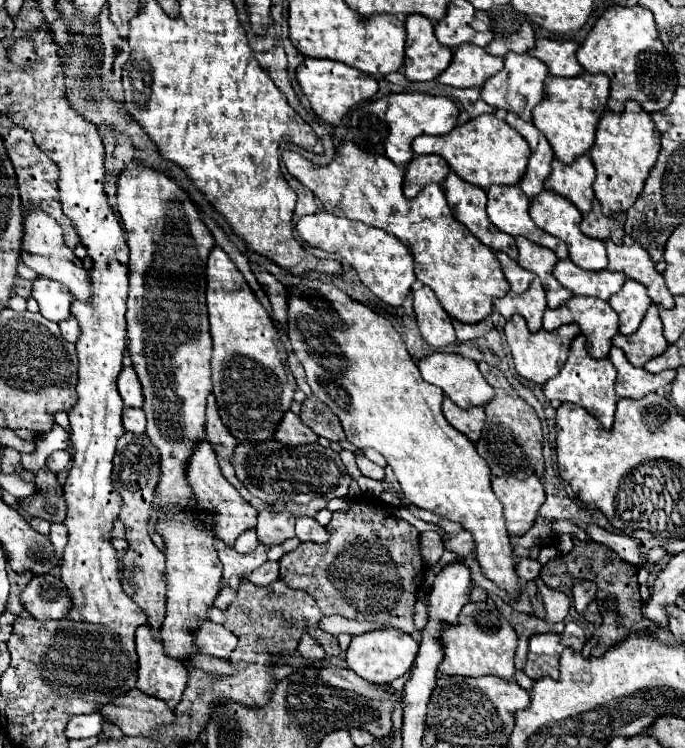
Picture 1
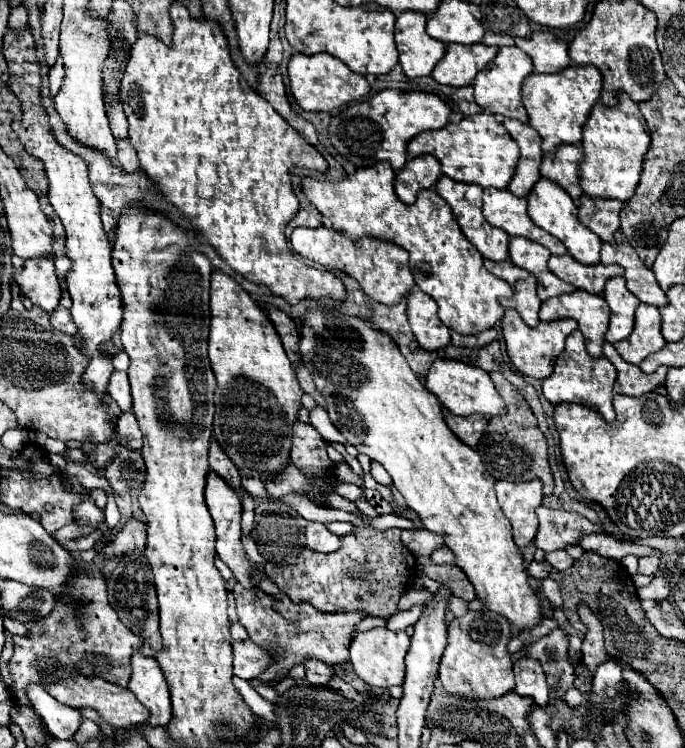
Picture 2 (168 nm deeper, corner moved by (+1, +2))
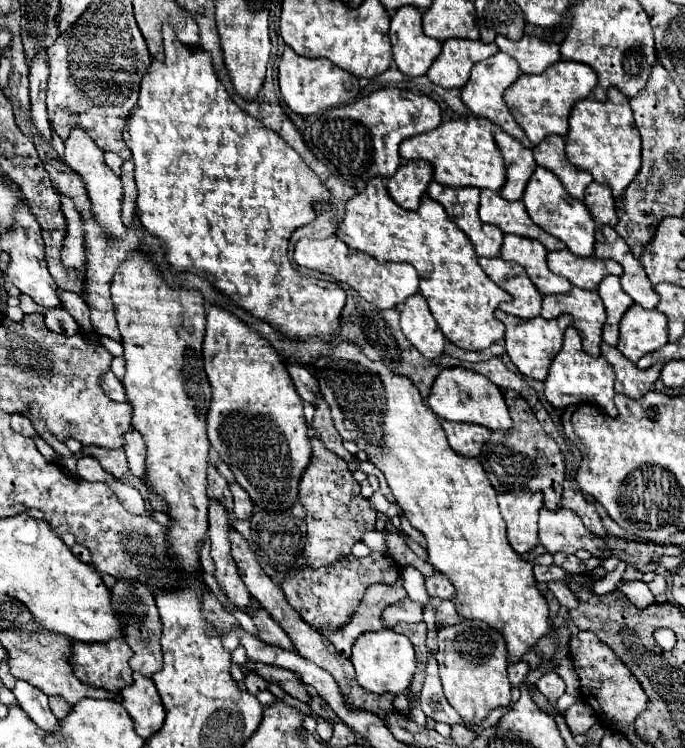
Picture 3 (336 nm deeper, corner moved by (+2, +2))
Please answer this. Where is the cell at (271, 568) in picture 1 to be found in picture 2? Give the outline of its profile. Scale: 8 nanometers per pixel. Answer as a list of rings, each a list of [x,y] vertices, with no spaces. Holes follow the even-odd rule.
[[[210,471],[206,477],[206,505],[208,505],[208,511],[210,511],[214,525],[216,525],[216,553],[218,553],[218,557],[232,569],[232,573],[240,585],[244,585],[246,589],[252,589],[256,585],[254,573],[258,573],[258,569],[248,561],[248,557],[242,549],[242,543],[240,543],[240,537],[242,537],[242,533],[240,533],[242,501],[238,497],[238,493],[226,481],[222,481],[222,477],[218,477],[214,471]]]

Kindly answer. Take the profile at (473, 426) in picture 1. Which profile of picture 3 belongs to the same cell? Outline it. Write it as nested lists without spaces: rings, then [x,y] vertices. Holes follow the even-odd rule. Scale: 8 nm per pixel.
[[[443,421],[441,425],[447,433],[449,445],[453,447],[457,455],[477,457],[481,453],[481,443],[475,443],[475,435],[483,427],[473,425],[473,423],[451,423],[451,421]]]

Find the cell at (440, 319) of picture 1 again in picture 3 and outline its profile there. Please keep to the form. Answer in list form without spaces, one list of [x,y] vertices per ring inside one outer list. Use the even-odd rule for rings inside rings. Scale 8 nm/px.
[[[415,293],[413,297],[409,297],[401,305],[399,315],[401,315],[401,329],[405,337],[415,345],[415,349],[421,351],[425,359],[435,359],[443,353],[445,337],[437,327],[427,307],[427,301],[421,293]]]

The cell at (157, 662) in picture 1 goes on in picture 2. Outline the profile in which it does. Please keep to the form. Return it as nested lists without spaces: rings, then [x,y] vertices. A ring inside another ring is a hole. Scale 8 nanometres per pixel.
[[[140,651],[132,653],[132,679],[128,689],[142,705],[150,709],[150,725],[168,725],[172,719],[170,689],[154,657],[144,657]]]

